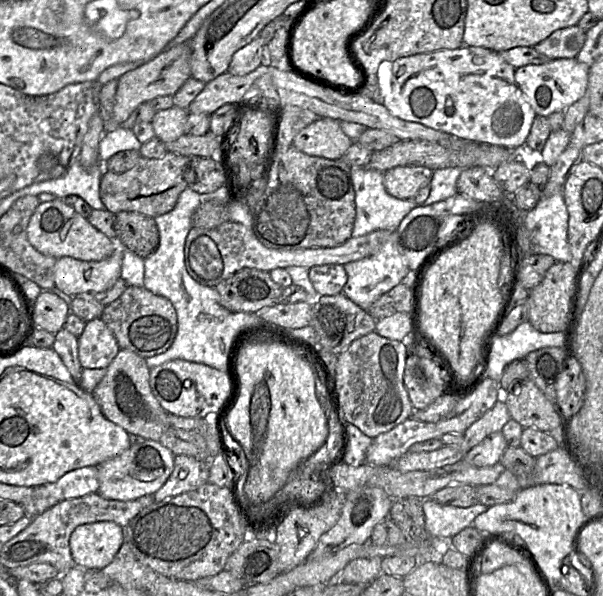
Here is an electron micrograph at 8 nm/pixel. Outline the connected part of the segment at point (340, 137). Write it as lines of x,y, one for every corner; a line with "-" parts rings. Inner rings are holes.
325,117
318,118
300,130
292,145
307,155
337,160
353,143
354,141
343,132
339,121

